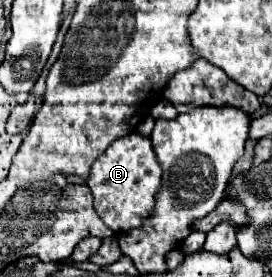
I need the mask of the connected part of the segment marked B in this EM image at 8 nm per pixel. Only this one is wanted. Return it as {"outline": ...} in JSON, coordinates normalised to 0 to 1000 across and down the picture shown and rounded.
{"outline":[[[471,484],[434,498],[368,570],[338,592],[324,643],[324,679],[346,700],[346,751],[397,823],[419,838],[456,838],[507,823],[529,787],[559,765],[566,700],[588,679],[596,614],[574,585],[559,520],[544,498],[507,484]]]}

